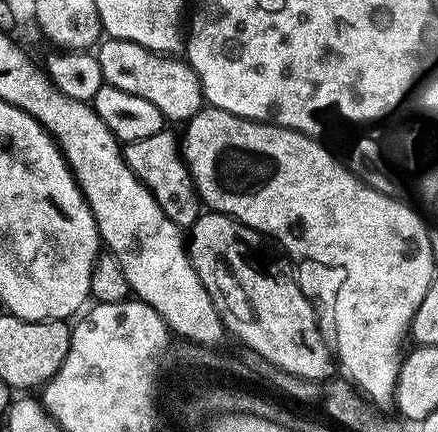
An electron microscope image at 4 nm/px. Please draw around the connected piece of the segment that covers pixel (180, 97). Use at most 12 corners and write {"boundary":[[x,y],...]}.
{"boundary":[[120,38],[100,41],[106,85],[168,123],[205,105],[193,68]]}

